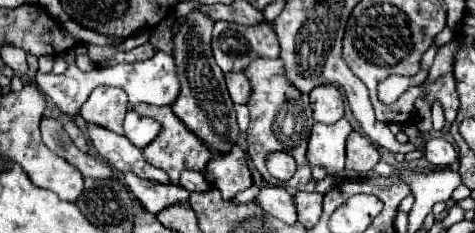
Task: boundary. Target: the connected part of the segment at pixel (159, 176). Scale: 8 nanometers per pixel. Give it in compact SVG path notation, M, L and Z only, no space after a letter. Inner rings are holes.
M86 124L86 134L96 148L96 152L116 170L126 172L132 170L142 178L154 180L154 182L168 182L168 174L164 170L154 168L142 158L140 148L124 140L124 136L110 132L106 128L100 128L98 124Z

